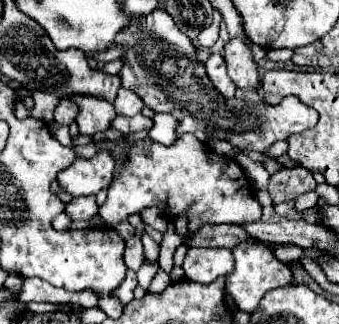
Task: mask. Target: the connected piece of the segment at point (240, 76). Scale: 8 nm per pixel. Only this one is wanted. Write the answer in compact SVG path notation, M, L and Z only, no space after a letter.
M230 39L224 45L224 59L228 65L228 75L240 89L258 89L258 67L252 59L250 47L244 39Z

